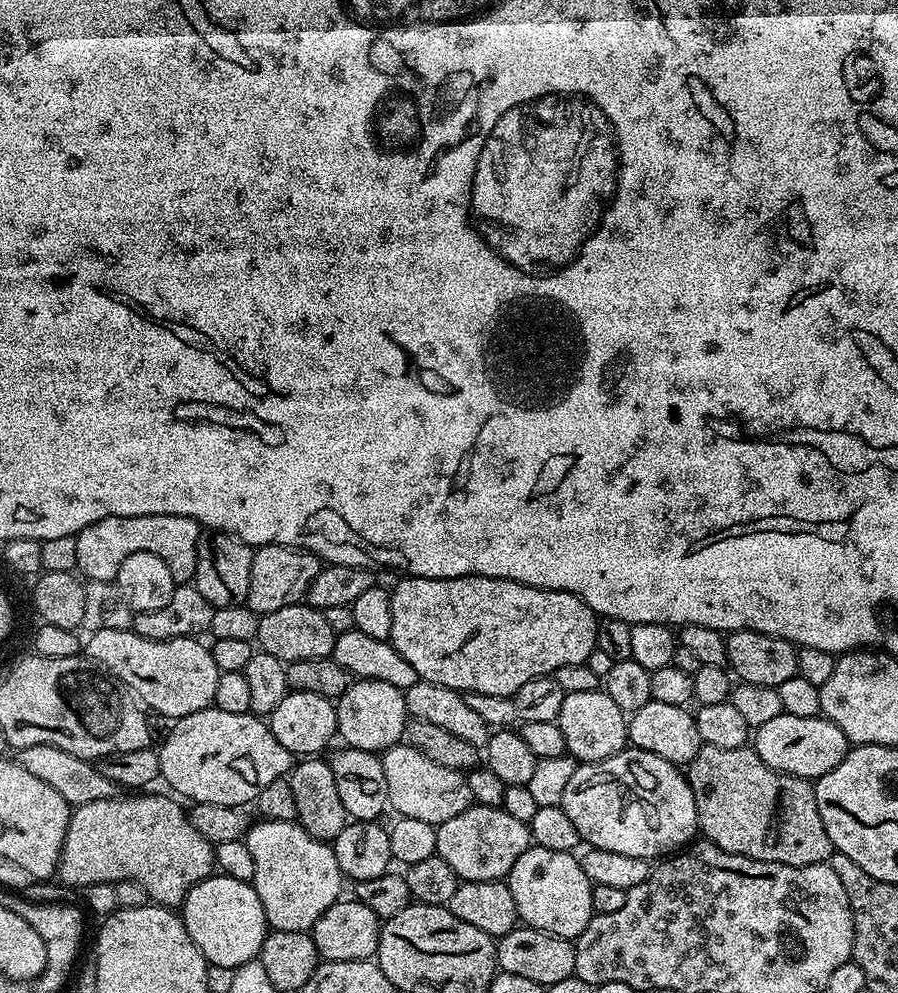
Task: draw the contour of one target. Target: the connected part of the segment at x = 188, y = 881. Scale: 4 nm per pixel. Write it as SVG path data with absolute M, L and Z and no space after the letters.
M120 794L114 800L73 807L60 855L58 880L77 890L98 882L119 885L120 880L129 880L148 895L145 897L151 903L179 909L188 891L213 875L214 845L194 830L179 799L171 795L144 795L148 794Z

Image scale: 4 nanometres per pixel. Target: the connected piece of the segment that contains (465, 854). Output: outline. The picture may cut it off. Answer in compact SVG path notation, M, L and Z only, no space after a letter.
M473 803L454 818L442 822L436 830L436 855L447 862L450 870L461 881L499 880L507 877L508 871L522 858L522 854L533 843L529 825L518 822L518 818L506 814L503 806L491 808L485 804Z

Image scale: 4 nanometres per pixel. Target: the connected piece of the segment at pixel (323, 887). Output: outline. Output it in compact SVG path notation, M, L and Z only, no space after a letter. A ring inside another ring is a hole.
M261 819L260 824L253 823L246 833L246 843L250 854L254 854L254 878L250 881L256 889L258 898L262 902L262 910L268 919L269 929L281 932L294 930L308 932L341 899L340 887L346 884L346 877L340 871L338 858L334 854L332 844L315 840L306 830L296 822L278 822L277 820Z

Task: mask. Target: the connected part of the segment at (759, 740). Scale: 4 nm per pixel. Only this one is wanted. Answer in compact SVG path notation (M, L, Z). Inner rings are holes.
M781 712L778 718L766 722L766 726L755 729L754 747L758 758L762 758L762 762L766 762L766 766L770 766L782 774L801 776L804 780L815 782L830 770L834 770L838 766L838 762L842 762L850 745L846 734L842 734L842 730L838 730L838 726L834 726L834 722L824 719L823 715L814 718L794 718L790 714Z

